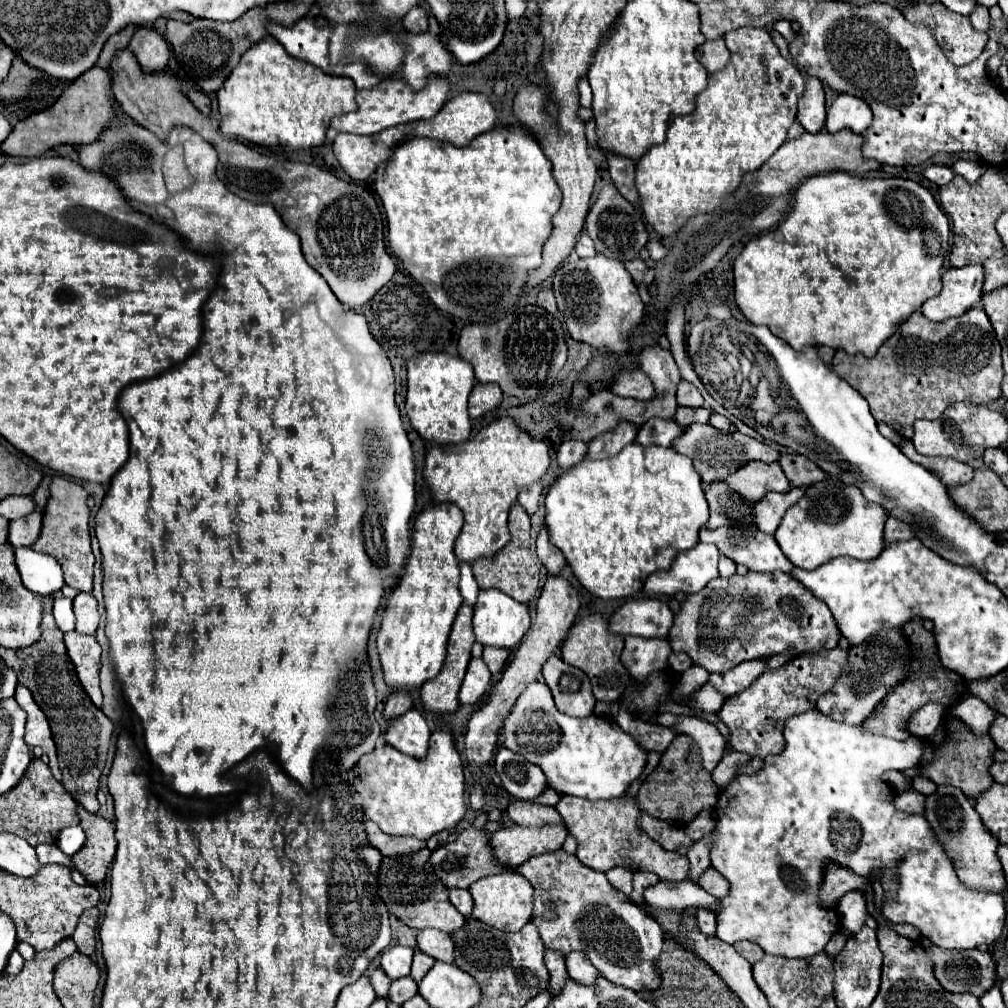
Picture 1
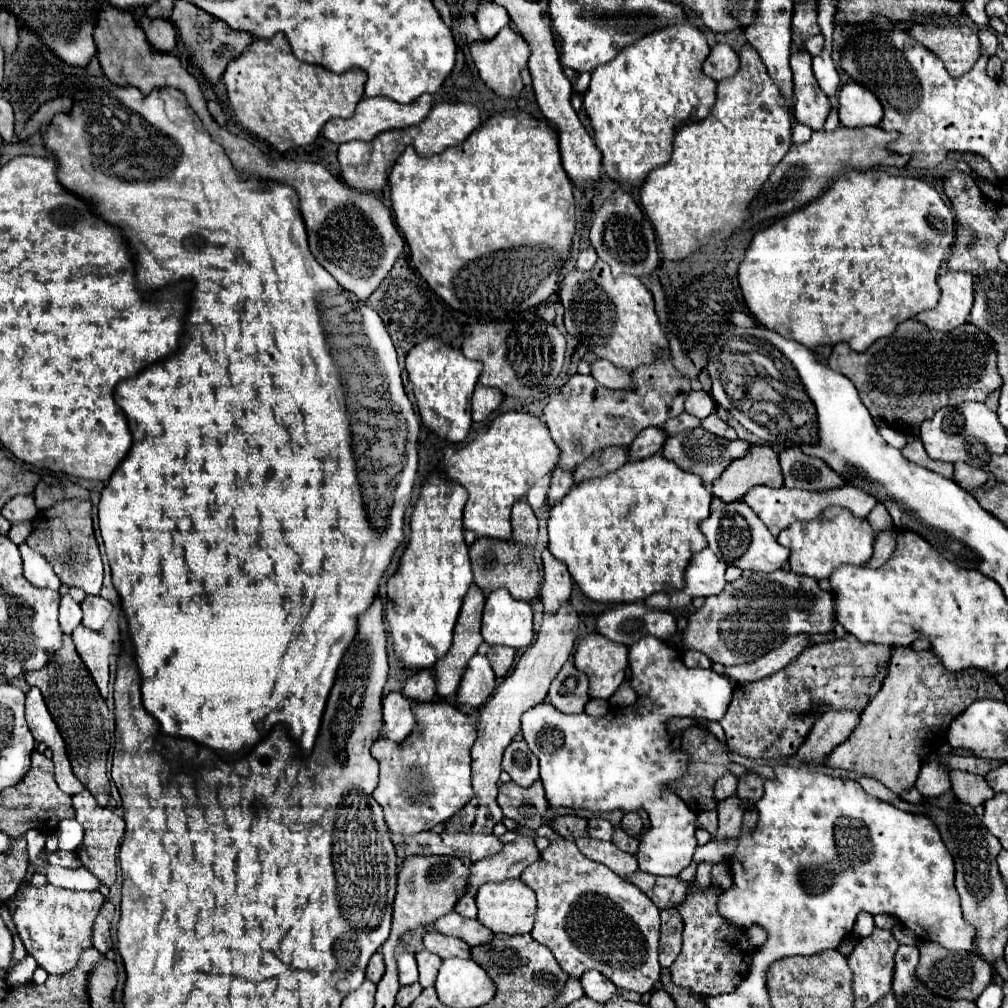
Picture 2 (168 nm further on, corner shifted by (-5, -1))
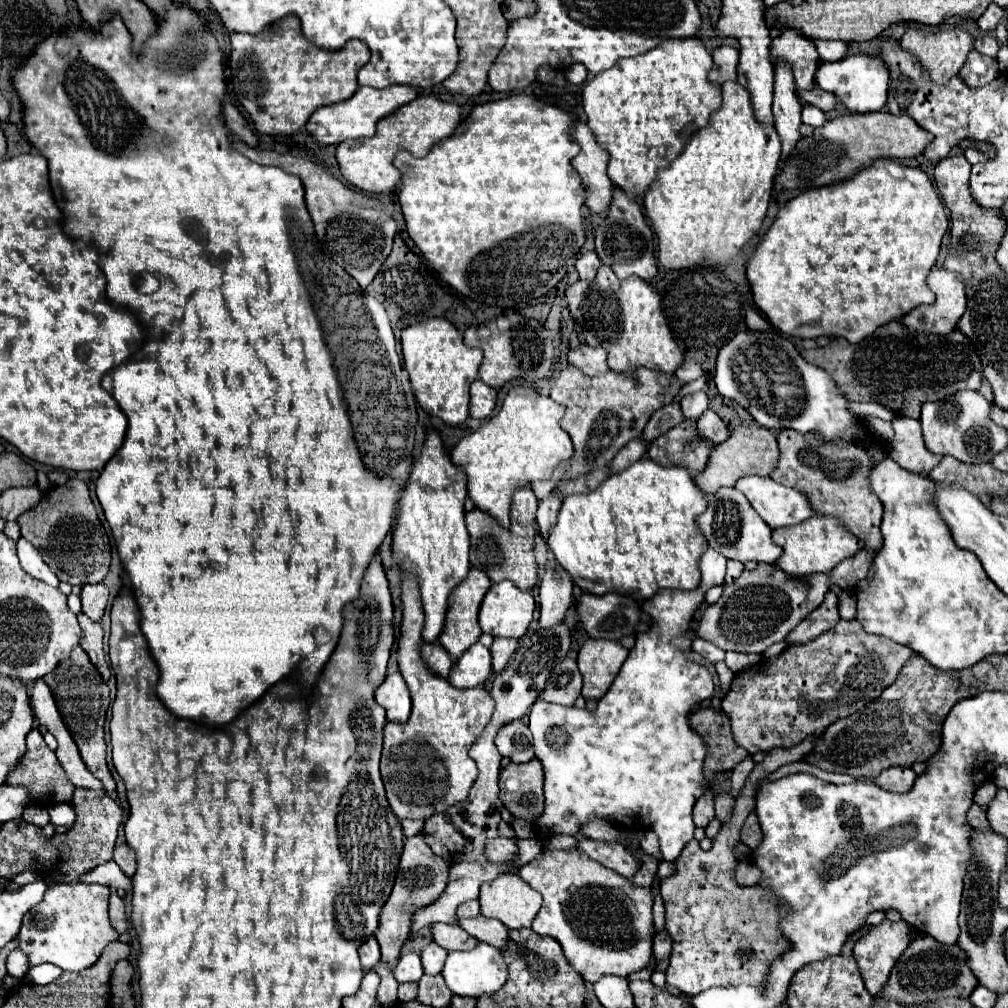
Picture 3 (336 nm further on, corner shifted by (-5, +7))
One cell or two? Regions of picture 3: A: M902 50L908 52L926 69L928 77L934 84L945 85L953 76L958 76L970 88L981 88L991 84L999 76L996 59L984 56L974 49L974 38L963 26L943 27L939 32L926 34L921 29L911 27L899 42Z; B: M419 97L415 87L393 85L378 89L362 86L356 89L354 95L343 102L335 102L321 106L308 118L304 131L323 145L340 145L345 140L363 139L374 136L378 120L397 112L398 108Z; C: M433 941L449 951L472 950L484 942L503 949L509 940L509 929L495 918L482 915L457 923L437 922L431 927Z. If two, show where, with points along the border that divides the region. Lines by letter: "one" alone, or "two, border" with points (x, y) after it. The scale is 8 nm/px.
A: two, border (973, 49), (967, 54), (964, 63), (957, 73), (958, 75)
B: one
C: two, border (458, 922), (464, 930), (479, 941)

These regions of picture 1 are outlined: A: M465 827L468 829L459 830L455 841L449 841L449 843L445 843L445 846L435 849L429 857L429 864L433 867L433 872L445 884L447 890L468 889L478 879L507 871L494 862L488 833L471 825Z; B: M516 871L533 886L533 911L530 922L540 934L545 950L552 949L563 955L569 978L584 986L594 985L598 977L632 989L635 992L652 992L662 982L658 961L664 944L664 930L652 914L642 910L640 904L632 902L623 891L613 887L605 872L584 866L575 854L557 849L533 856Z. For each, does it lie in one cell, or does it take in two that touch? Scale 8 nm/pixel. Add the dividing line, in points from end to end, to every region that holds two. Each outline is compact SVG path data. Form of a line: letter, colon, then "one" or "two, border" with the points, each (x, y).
A: one
B: two, border (565, 958), (571, 951), (580, 951), (600, 975)

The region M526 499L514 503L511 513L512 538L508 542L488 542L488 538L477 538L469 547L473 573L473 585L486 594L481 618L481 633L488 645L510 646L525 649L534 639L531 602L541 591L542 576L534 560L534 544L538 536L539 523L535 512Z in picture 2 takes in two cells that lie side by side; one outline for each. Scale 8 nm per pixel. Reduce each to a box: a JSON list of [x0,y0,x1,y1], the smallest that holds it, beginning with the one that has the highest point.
[[469,499,542,603],[481,588,534,650]]

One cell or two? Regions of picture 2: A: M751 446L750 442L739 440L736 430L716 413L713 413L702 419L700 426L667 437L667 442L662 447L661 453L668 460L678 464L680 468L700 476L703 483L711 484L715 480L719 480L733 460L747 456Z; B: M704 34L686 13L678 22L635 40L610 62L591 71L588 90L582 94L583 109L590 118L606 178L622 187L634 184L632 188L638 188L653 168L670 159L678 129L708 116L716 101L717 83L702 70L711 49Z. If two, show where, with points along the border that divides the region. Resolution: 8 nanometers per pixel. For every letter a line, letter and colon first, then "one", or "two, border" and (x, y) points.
A: two, border (700, 426), (712, 434), (728, 439), (737, 439)
B: one

